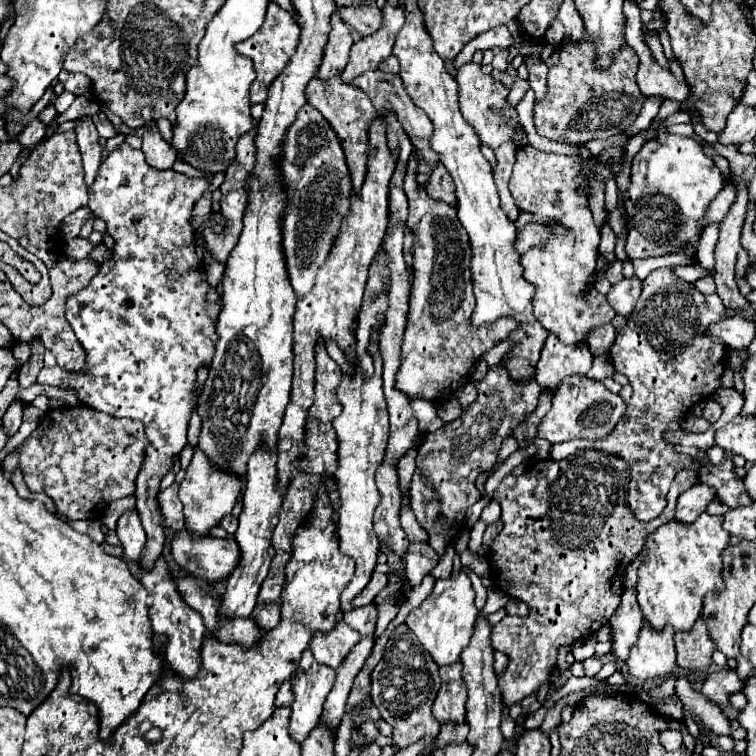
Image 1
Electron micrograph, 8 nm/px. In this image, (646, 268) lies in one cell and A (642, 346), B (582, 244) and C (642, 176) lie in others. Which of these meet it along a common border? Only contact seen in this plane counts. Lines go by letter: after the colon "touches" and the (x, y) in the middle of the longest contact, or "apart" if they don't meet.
A: touches (655, 269)
B: apart
C: touches (663, 255)

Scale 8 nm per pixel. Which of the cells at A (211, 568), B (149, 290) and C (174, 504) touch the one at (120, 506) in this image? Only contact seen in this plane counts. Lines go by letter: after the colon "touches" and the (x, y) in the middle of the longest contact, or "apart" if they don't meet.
A: apart
B: touches (136, 500)
C: apart

